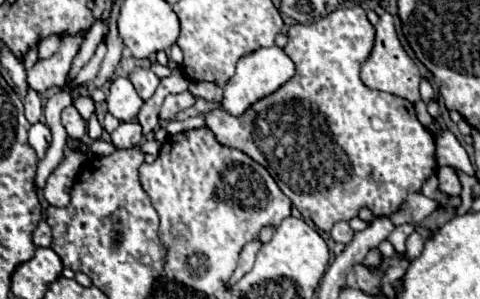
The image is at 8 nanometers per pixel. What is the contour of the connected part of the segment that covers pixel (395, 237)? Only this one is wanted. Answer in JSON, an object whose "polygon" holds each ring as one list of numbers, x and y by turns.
{"polygon":[[398,225,398,227,388,235,388,241,394,245,394,249,396,249,398,253,404,253,404,251,406,251,404,243,406,243,406,237,408,237,412,231,414,231,414,225]]}

